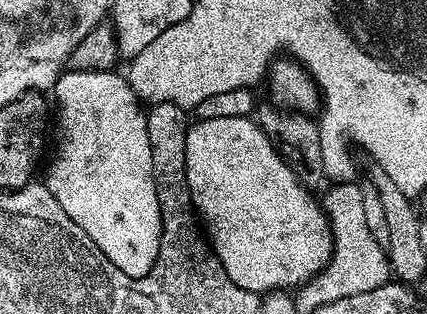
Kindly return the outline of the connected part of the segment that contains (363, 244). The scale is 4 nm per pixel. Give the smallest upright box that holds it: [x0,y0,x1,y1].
[321,184,389,298]

